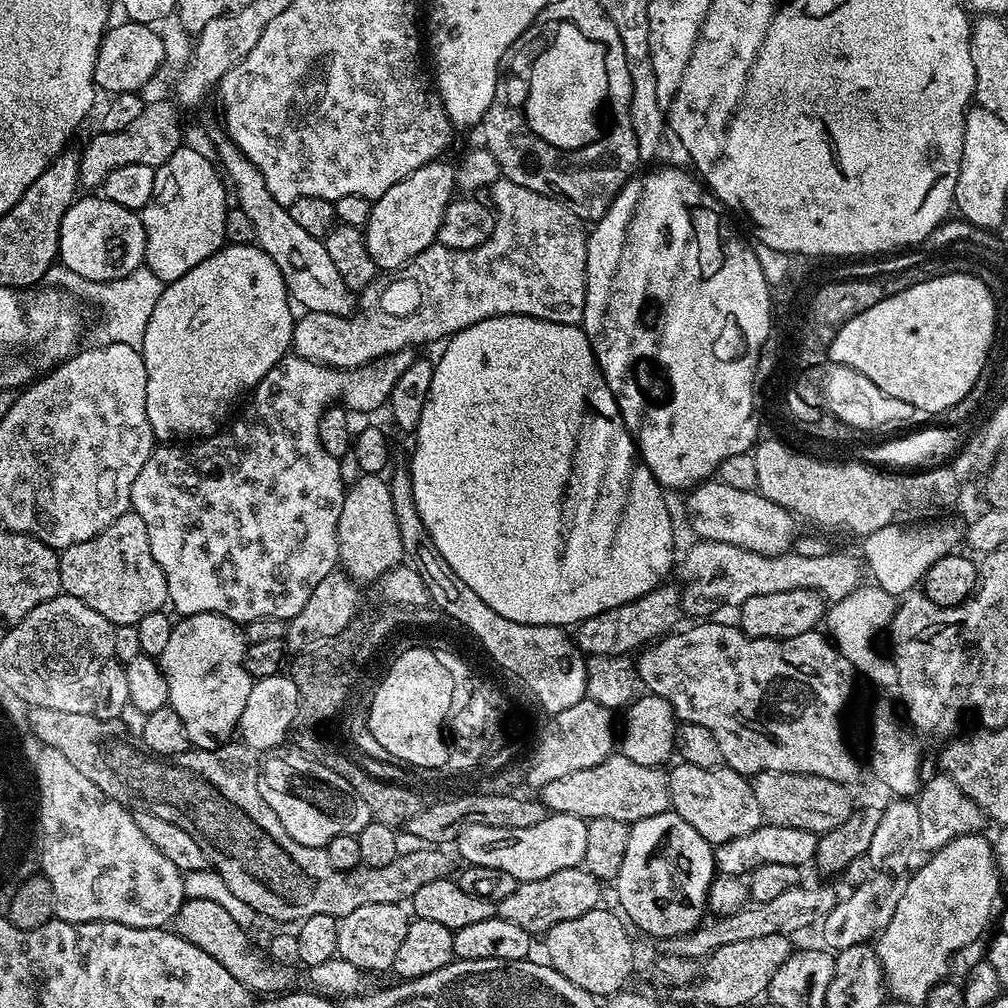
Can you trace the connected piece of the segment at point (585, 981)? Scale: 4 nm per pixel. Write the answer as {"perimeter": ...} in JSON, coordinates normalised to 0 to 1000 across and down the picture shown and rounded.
{"perimeter":[[[590,901],[577,907],[577,911],[565,911],[565,915],[554,915],[554,919],[547,921],[539,930],[540,940],[544,943],[543,955],[554,962],[558,970],[592,990],[620,983],[622,976],[619,975],[626,970],[627,955],[631,952],[627,929],[623,926],[624,918],[614,908],[611,910],[609,906],[602,905],[601,901]]]}

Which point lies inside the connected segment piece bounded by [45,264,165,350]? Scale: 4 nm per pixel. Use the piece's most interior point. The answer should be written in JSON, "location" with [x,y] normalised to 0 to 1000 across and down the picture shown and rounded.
{"location":[126,301]}

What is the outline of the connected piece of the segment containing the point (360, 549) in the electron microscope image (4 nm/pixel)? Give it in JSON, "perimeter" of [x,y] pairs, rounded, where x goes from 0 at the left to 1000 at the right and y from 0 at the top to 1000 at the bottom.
{"perimeter":[[[359,470],[355,478],[344,481],[339,498],[339,510],[335,510],[335,546],[337,547],[336,563],[351,577],[376,576],[387,564],[394,563],[400,557],[397,555],[402,555],[399,530],[395,526],[395,514],[391,514],[391,498],[387,494],[387,482],[380,471]]]}

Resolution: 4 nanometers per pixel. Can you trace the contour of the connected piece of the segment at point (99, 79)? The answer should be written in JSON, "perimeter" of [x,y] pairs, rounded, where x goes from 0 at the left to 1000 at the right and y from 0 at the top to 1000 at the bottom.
{"perimeter":[[[112,23],[103,33],[97,58],[93,62],[93,75],[96,88],[116,91],[139,91],[155,75],[163,63],[163,40],[150,24]]]}

